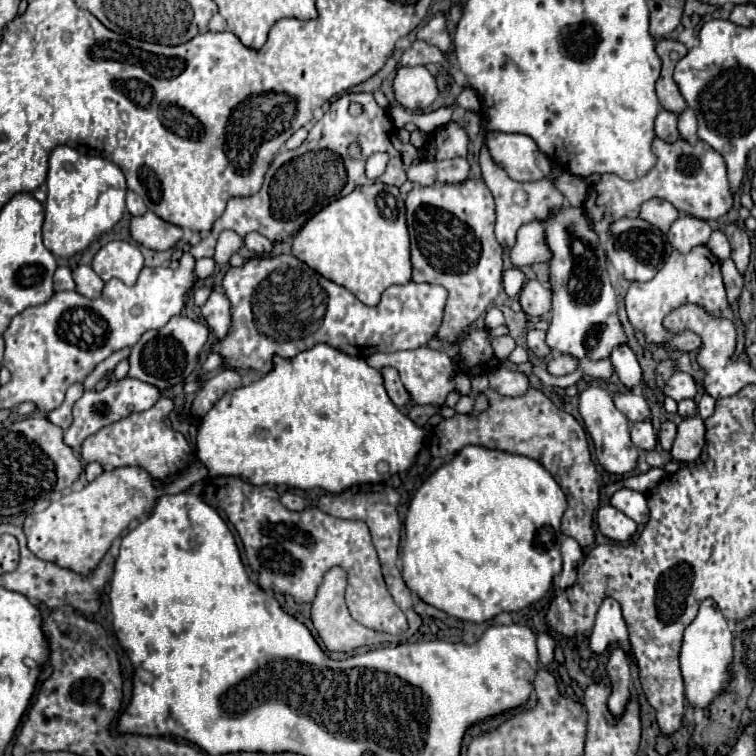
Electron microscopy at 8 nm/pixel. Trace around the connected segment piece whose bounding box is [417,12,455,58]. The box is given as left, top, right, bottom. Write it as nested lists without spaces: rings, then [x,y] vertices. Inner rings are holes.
[[[445,12],[433,14],[431,20],[417,30],[417,38],[419,40],[425,40],[425,42],[429,42],[433,46],[437,46],[447,58],[453,58],[455,56],[455,52],[451,48],[453,46],[451,36],[445,30]]]

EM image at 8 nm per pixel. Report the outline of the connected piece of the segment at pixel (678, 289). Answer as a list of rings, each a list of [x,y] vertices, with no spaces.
[[[697,246],[687,254],[681,254],[681,252],[673,250],[669,254],[669,260],[655,274],[653,280],[649,280],[649,282],[633,282],[631,288],[627,290],[627,296],[625,296],[629,322],[637,330],[641,330],[645,334],[647,342],[653,342],[653,344],[669,342],[669,348],[673,348],[673,350],[691,352],[691,350],[697,350],[701,346],[701,340],[697,336],[669,334],[661,324],[663,318],[673,308],[681,306],[685,302],[697,302],[699,306],[703,306],[711,314],[717,314],[717,312],[721,312],[723,308],[729,306],[727,296],[725,296],[725,286],[723,286],[723,280],[721,280],[721,264],[713,256],[713,252],[709,248],[705,248],[705,246]]]

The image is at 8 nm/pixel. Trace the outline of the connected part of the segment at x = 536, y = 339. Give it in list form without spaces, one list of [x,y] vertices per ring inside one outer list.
[[[529,330],[527,332],[527,346],[535,356],[547,356],[551,350],[545,344],[545,332],[543,330]]]

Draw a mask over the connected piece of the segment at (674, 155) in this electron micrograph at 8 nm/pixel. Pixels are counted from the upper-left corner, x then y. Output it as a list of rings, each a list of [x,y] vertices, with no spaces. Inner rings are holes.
[[[655,138],[653,154],[657,156],[657,164],[647,176],[627,182],[615,174],[603,174],[601,180],[593,186],[591,194],[583,202],[583,210],[589,218],[589,226],[597,232],[599,238],[605,236],[609,226],[619,218],[637,218],[639,206],[651,198],[663,198],[679,212],[699,220],[715,220],[733,208],[733,192],[729,188],[725,160],[707,142],[697,140],[697,144],[689,144],[685,138],[675,142]]]

